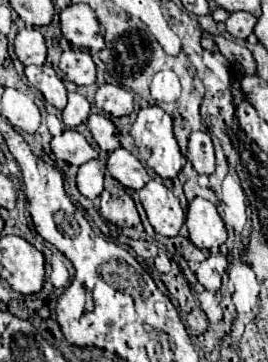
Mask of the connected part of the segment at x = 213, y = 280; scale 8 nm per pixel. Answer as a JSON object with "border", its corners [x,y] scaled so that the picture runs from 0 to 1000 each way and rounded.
{"border":[[[795,696],[780,713],[765,713],[743,740],[735,740],[735,773],[772,796],[772,801],[817,801],[825,796],[825,762],[847,746],[847,713],[825,696]]]}

